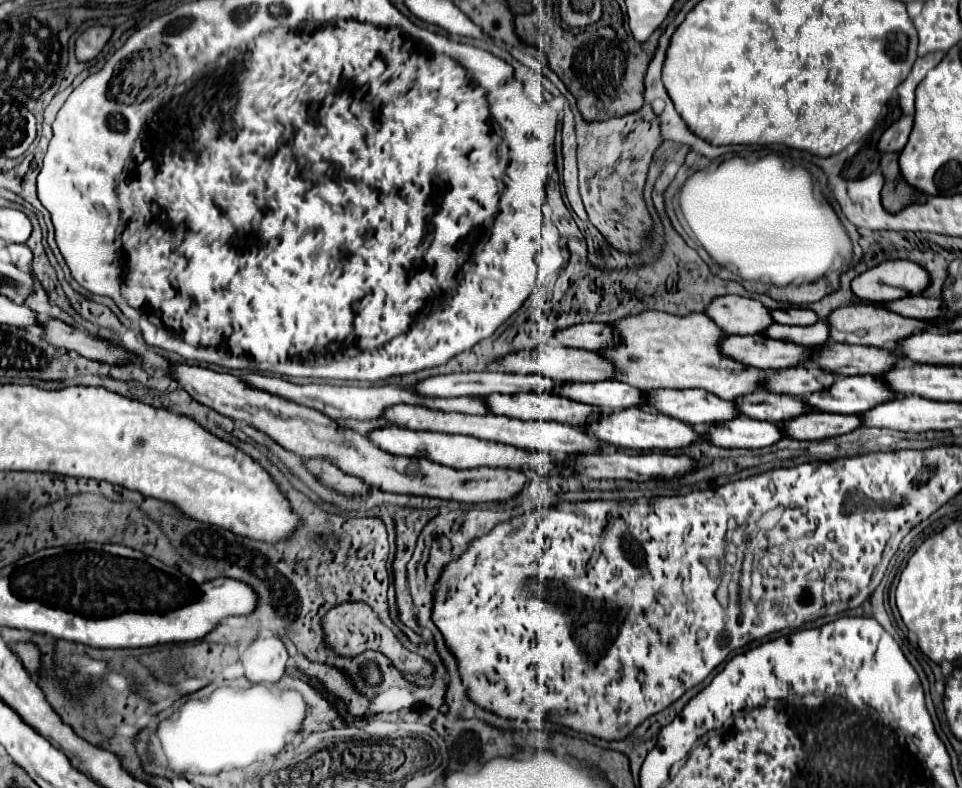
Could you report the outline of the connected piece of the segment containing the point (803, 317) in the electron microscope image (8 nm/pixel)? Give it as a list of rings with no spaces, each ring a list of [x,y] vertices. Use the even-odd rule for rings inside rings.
[[[778,308],[770,310],[772,320],[778,324],[796,324],[796,326],[810,326],[818,322],[818,316],[810,308]]]

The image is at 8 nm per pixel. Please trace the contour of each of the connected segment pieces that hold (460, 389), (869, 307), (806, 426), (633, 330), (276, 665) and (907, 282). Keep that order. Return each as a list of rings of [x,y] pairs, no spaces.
[[[460,372],[460,374],[440,374],[426,380],[416,382],[414,392],[424,394],[424,398],[454,398],[454,396],[488,396],[494,392],[500,394],[516,394],[516,392],[550,392],[554,388],[554,382],[548,378],[542,378],[538,374],[522,376],[522,374],[506,374],[506,372]]]
[[[858,304],[858,306],[844,306],[836,308],[826,318],[830,326],[830,340],[832,342],[844,342],[844,344],[862,344],[862,346],[876,346],[876,348],[890,348],[896,340],[902,340],[918,330],[932,330],[934,326],[924,320],[904,318],[900,314],[894,314],[886,308],[874,306],[874,304]]]
[[[812,412],[812,414],[800,414],[800,418],[794,418],[792,422],[782,422],[778,426],[784,426],[784,436],[786,438],[796,438],[796,440],[824,440],[832,436],[840,436],[846,432],[852,432],[854,428],[860,426],[858,416],[844,416],[844,414],[826,414],[826,412]]]
[[[646,310],[644,314],[634,314],[620,322],[610,322],[608,326],[616,326],[620,346],[616,346],[616,350],[604,350],[604,354],[624,370],[620,382],[636,386],[638,390],[702,388],[722,400],[732,400],[754,392],[768,374],[766,370],[750,370],[748,366],[722,356],[718,352],[718,342],[724,332],[706,314],[692,312],[688,316],[674,316],[662,314],[660,310]]]
[[[258,638],[240,656],[244,676],[254,684],[276,684],[284,676],[288,652],[278,638]]]
[[[890,260],[852,280],[854,296],[868,302],[890,302],[920,294],[928,286],[928,272],[910,260]]]

